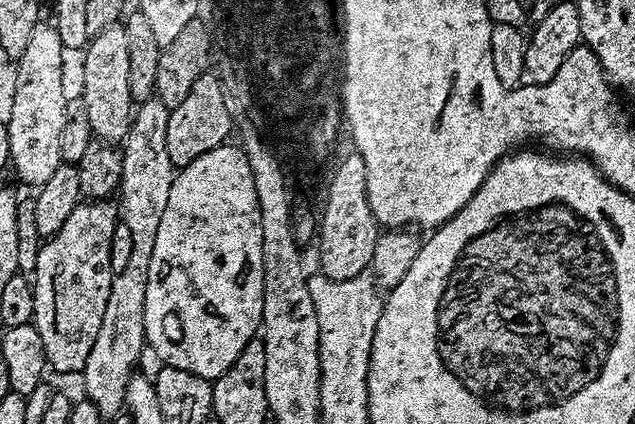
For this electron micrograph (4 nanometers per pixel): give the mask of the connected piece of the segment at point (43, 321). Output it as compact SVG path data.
M111 199L88 200L74 206L70 218L62 222L62 228L53 236L47 237L38 250L38 262L34 273L32 293L34 294L34 314L38 334L42 334L42 350L48 359L48 368L56 372L83 373L86 358L98 330L102 317L106 314L106 301L110 299L113 271L110 266L110 242L114 242L114 230L118 223L118 208Z

